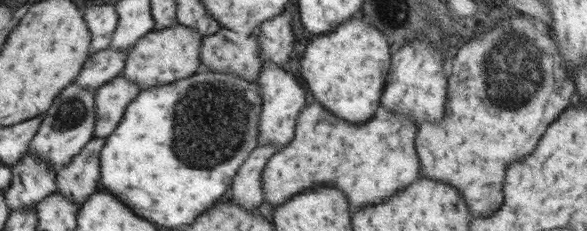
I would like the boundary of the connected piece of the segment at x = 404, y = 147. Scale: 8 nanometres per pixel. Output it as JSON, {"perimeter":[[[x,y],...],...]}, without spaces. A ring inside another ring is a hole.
{"perimeter":[[[314,102],[306,106],[306,114],[298,118],[298,138],[294,138],[290,146],[284,146],[284,150],[280,148],[278,154],[274,153],[267,161],[261,176],[266,202],[284,202],[306,188],[334,184],[350,194],[354,210],[366,204],[380,204],[384,198],[418,180],[420,162],[414,140],[416,124],[404,114],[396,116],[382,108],[368,124],[350,124],[328,112],[320,102]],[[396,118],[402,118],[406,128],[400,130],[400,120]]]}

